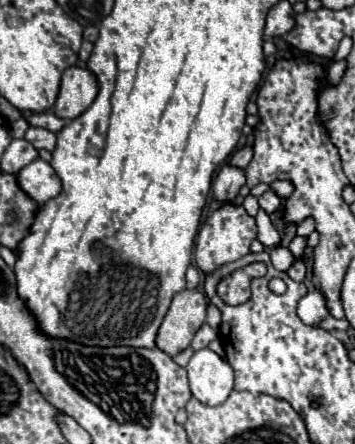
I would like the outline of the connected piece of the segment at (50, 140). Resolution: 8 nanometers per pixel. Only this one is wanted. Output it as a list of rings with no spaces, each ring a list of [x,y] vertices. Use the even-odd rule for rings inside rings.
[[[30,127],[24,135],[24,139],[28,143],[32,143],[36,149],[48,149],[52,151],[56,145],[56,135],[50,133],[48,129],[38,129],[38,127]]]

